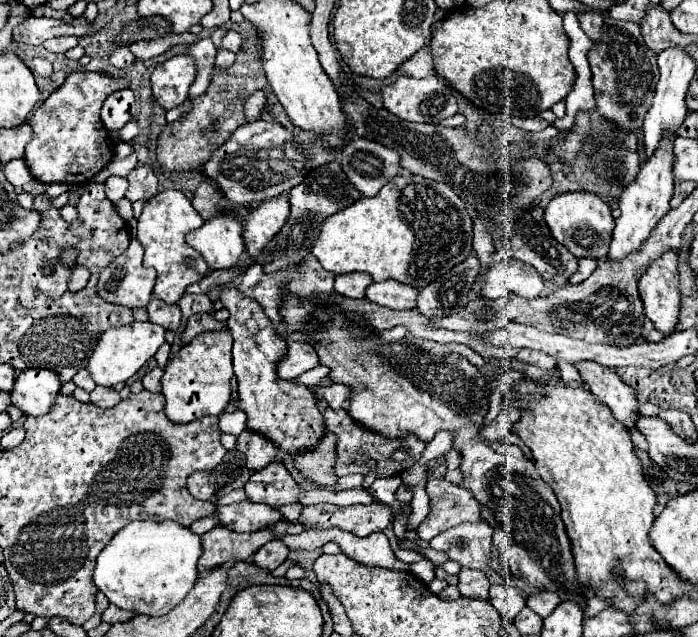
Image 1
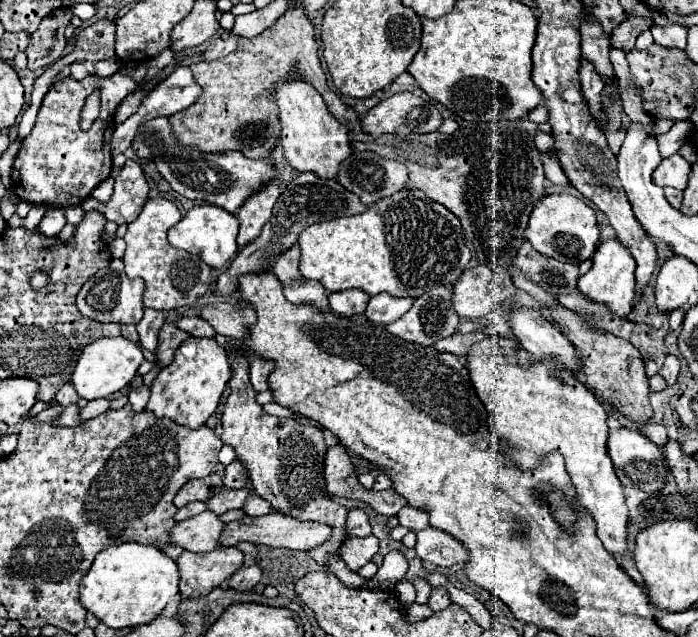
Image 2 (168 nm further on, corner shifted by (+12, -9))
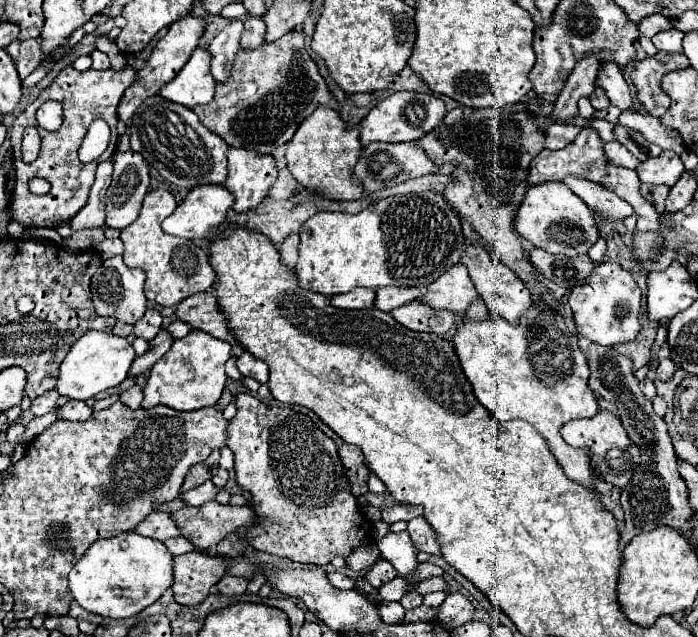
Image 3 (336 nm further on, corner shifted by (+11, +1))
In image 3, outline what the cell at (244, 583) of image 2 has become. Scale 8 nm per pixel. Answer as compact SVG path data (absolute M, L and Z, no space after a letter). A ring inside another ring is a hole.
M225 575L219 583L217 583L217 591L221 595L243 595L247 589L247 579L243 577L231 577Z

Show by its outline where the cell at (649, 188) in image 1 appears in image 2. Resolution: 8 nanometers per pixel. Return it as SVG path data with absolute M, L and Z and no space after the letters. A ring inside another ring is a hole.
M610 237L598 243L596 253L594 253L594 263L592 269L582 275L578 279L578 289L582 291L584 297L588 297L590 301L598 301L598 303L606 303L614 313L618 313L620 317L628 317L628 313L632 311L632 299L634 299L634 259L632 253L628 251L628 247L618 239L618 237Z

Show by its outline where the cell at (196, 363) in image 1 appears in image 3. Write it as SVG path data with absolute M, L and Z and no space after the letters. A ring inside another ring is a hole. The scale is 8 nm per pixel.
M191 331L187 337L177 339L173 347L151 367L145 383L143 409L165 405L177 411L195 411L213 407L225 389L225 361L231 357L231 345L227 341L209 337L201 331Z

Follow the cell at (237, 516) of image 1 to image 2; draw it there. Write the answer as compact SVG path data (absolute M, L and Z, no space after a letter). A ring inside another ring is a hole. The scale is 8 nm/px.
M204 511L186 521L178 521L172 531L172 545L180 545L192 553L206 553L218 547L226 523L212 511Z

